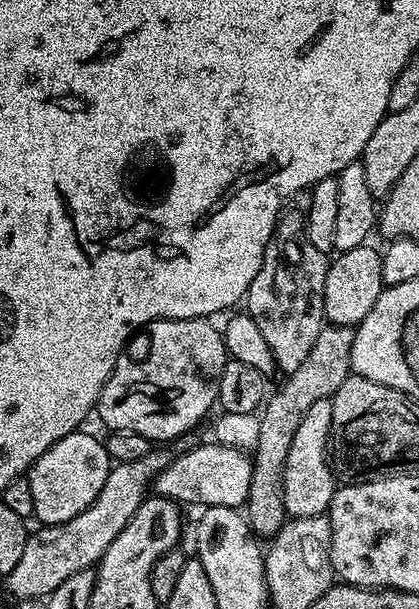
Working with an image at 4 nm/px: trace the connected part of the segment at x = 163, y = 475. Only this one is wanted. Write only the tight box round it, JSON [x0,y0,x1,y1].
[152,441,254,508]

